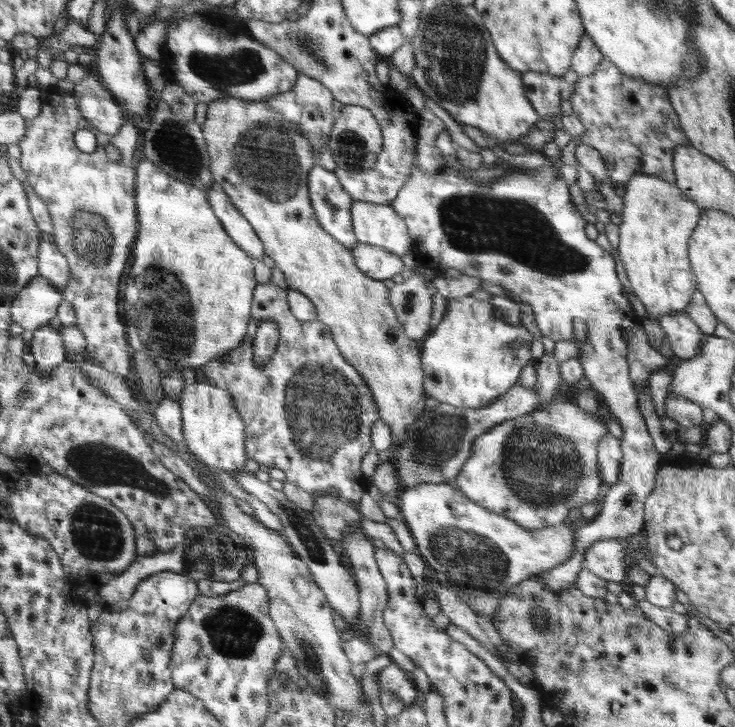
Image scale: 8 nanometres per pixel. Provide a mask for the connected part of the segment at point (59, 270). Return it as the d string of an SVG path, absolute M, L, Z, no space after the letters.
M39 232L39 275L48 277L56 289L62 291L70 277L69 264L66 257L56 248L53 236Z

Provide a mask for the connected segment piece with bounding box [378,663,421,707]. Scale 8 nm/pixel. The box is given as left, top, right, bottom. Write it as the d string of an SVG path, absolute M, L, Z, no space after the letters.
M392 663L378 672L378 683L381 688L394 693L404 704L404 707L419 702L421 693L417 689L415 680L396 664Z

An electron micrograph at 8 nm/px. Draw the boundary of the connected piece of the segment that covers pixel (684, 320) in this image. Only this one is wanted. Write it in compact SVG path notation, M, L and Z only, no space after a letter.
M680 311L654 317L654 321L666 332L670 350L679 361L698 355L700 341L704 335L699 326L690 320L690 316Z

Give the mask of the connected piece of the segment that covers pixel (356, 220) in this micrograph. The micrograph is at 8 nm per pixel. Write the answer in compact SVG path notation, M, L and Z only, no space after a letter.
M354 201L350 213L358 243L382 247L399 257L412 250L413 243L407 227L390 205Z

